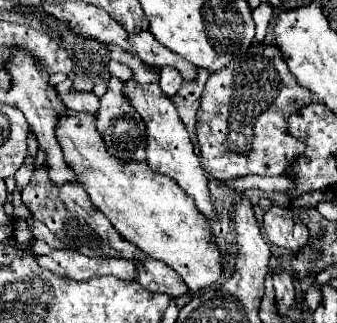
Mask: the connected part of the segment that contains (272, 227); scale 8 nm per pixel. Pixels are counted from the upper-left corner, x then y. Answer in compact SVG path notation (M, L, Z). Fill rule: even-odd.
M273 206L269 212L265 212L263 232L269 242L287 248L293 254L305 248L309 242L307 226L285 206Z

